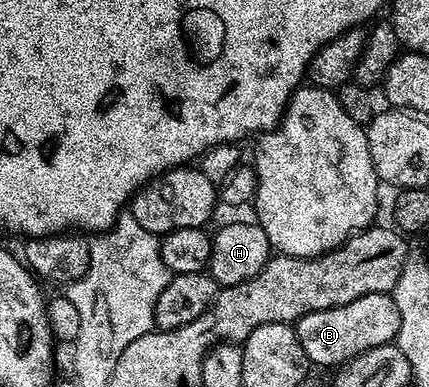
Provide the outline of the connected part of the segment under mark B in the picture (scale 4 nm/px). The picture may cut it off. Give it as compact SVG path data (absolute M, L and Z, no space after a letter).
M366 293L366 297L350 301L350 305L338 305L334 309L318 309L306 313L296 320L294 326L309 364L313 368L336 369L370 349L378 349L393 342L399 324L398 305L394 305L391 294Z

